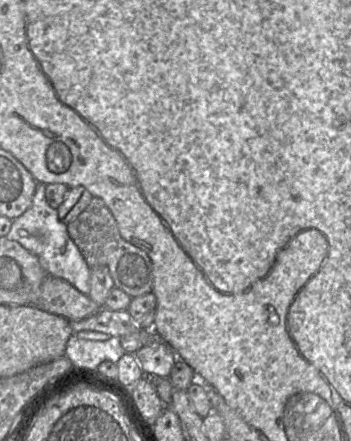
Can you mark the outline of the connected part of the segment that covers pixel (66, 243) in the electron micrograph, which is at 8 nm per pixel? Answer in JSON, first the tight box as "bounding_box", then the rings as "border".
{"bounding_box":[6,182,90,295],"border":[[[37,182],[31,206],[19,217],[13,219],[6,237],[21,244],[35,254],[48,275],[68,281],[85,295],[90,292],[90,268],[75,242],[68,234],[67,224],[58,216],[46,200],[46,184]]]}

